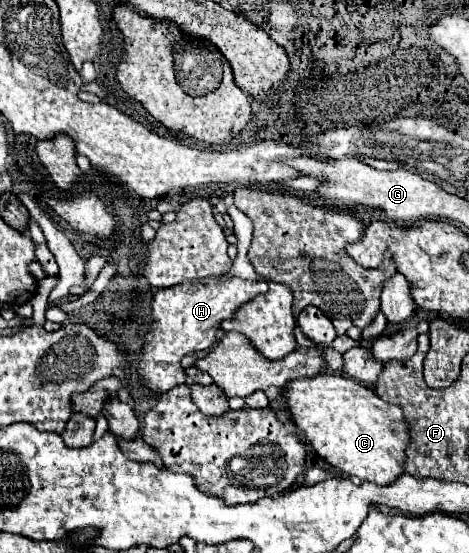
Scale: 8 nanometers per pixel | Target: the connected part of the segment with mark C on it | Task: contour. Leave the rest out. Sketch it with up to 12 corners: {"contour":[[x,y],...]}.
{"contour":[[340,374],[286,384],[320,458],[362,482],[404,474],[400,406]]}

